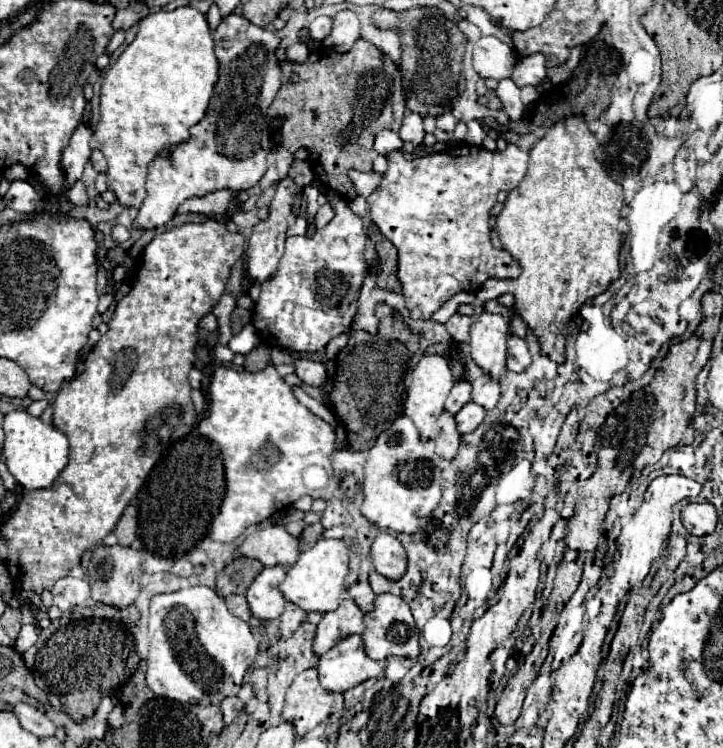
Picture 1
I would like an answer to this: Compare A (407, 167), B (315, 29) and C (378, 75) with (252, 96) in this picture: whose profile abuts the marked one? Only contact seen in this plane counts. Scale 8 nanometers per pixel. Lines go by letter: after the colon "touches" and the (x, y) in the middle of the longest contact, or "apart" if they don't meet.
A: apart
B: apart
C: touches (278, 90)

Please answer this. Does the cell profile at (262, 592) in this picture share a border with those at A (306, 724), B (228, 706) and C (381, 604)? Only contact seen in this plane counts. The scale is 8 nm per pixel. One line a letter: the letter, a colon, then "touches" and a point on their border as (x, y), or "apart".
A: apart
B: apart
C: apart

